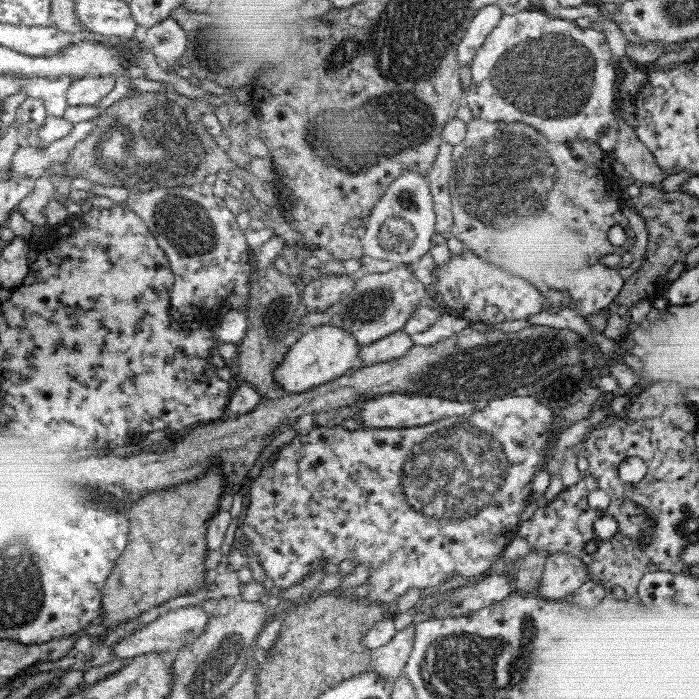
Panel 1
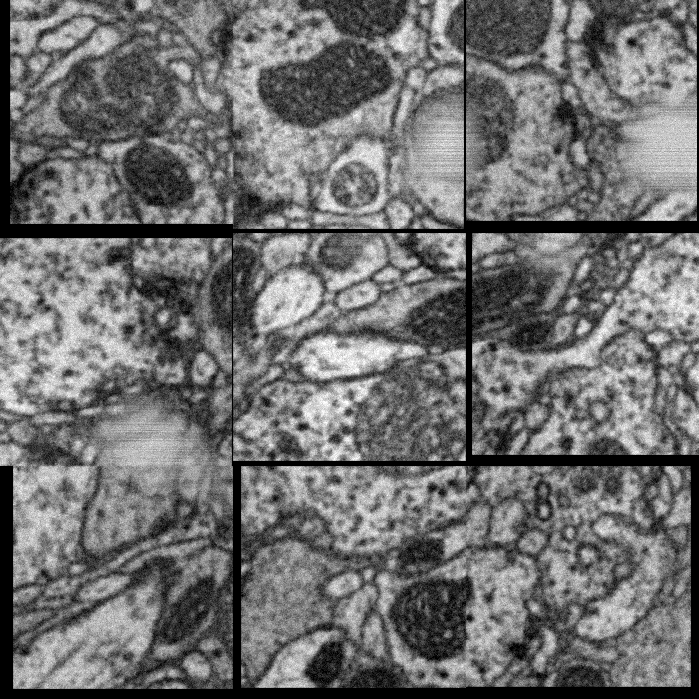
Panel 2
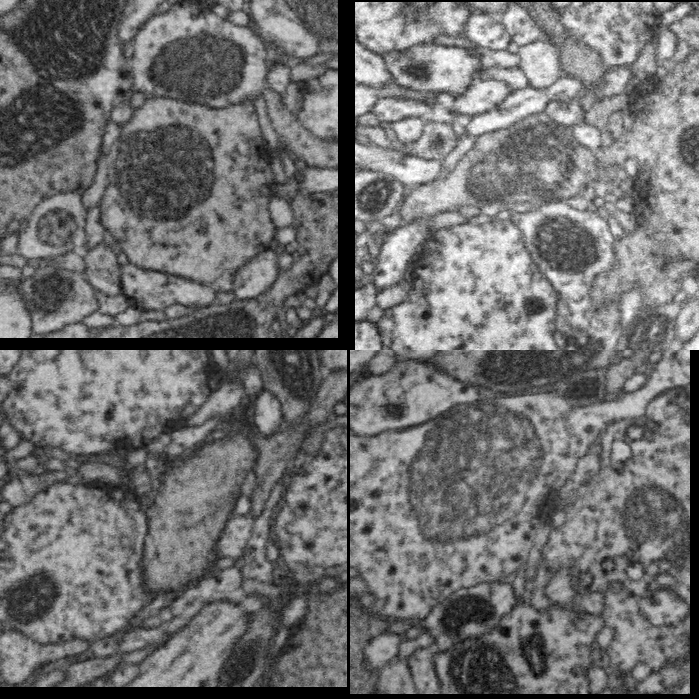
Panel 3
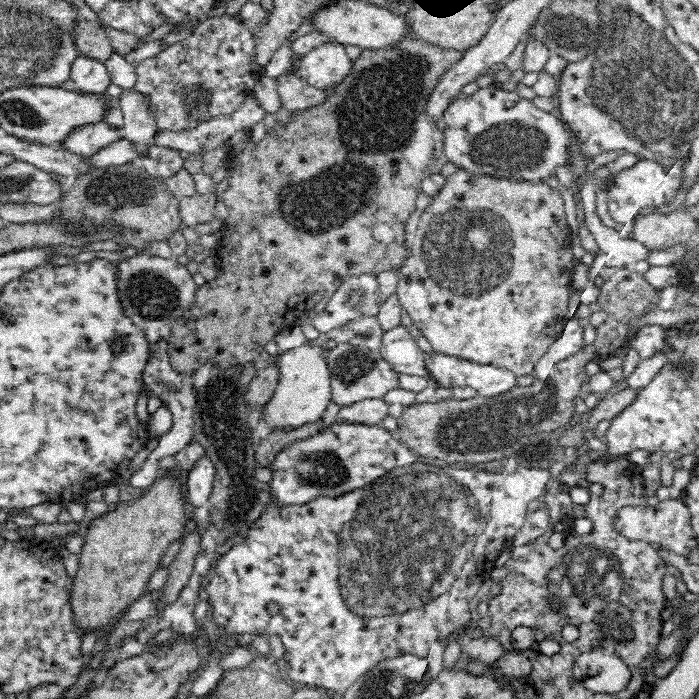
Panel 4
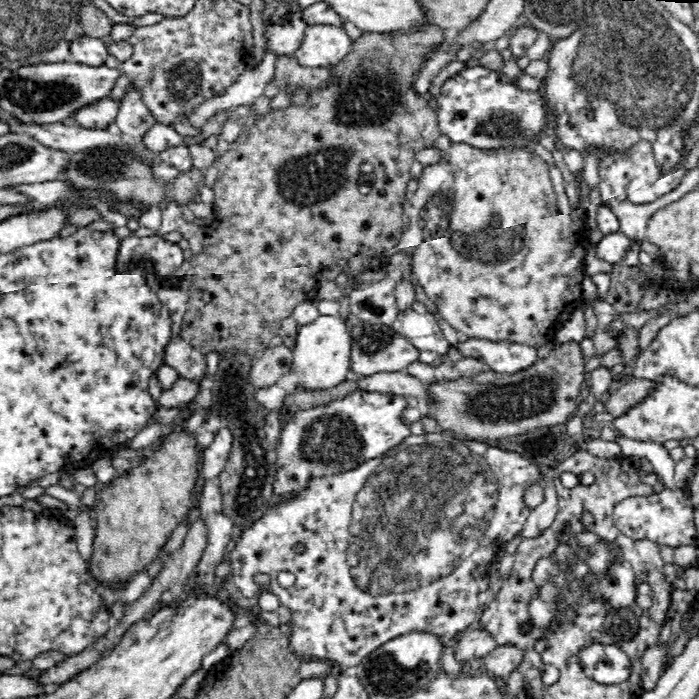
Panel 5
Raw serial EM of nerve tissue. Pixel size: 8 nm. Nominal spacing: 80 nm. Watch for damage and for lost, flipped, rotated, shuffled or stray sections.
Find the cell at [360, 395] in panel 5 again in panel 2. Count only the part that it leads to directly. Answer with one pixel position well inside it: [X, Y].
[321, 358]

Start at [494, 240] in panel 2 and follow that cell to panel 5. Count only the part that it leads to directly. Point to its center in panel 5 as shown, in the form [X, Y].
[503, 357]

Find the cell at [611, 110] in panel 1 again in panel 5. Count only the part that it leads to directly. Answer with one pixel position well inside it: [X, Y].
[479, 106]

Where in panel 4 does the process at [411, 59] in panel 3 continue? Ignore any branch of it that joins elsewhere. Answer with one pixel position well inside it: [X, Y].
[42, 114]

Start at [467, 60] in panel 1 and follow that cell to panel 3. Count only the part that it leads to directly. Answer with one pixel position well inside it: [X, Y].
[140, 8]

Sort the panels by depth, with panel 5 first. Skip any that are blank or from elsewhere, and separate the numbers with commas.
5, 4, 3, 2, 1

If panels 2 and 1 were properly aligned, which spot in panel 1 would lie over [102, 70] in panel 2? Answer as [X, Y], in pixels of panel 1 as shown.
[132, 124]

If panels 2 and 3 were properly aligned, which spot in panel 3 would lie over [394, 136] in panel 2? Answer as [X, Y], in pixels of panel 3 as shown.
[97, 176]

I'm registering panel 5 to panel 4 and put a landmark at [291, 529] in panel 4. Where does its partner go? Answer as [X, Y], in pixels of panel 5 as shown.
[307, 499]

